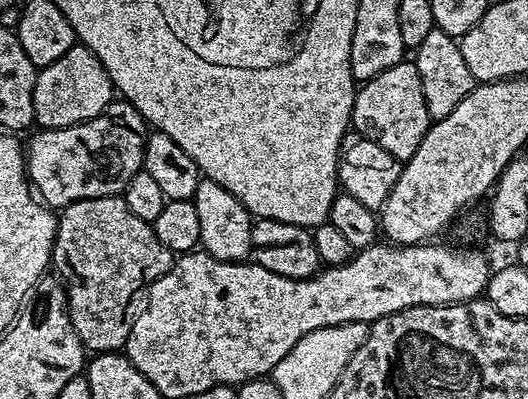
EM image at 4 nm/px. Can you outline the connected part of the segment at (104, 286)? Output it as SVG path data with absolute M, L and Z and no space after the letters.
M121 195L72 202L67 208L61 209L57 217L58 229L54 239L53 259L63 260L70 267L70 292L68 291L70 321L82 347L94 354L125 349L132 323L130 299L138 291L141 293L147 286L159 280L174 265L175 253L170 252L168 246L160 242L160 238L156 238L151 221L136 218L136 214L128 210Z

